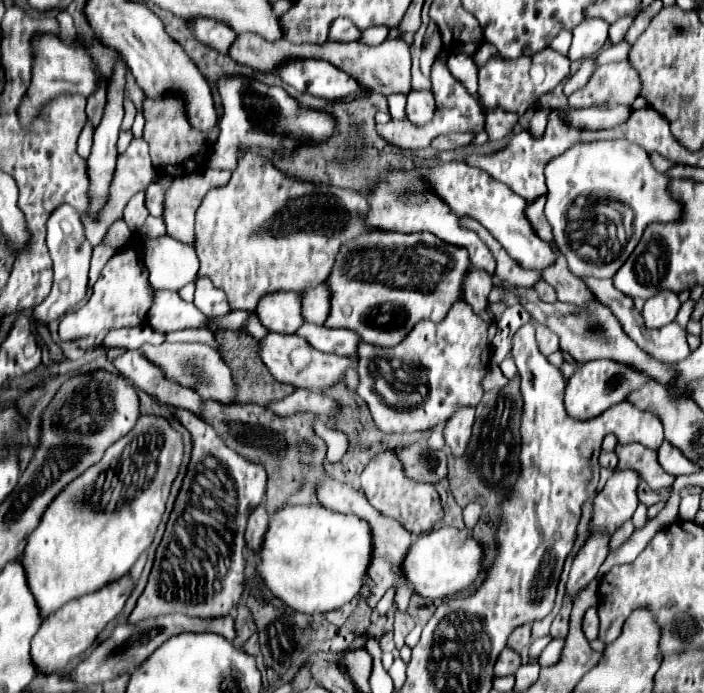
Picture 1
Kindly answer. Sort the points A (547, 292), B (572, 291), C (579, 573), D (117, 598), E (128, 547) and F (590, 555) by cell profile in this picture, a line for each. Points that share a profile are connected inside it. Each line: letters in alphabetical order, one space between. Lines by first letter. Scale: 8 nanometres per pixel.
A
B
C F
D
E

